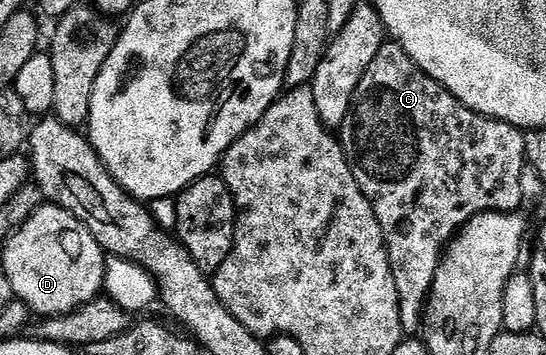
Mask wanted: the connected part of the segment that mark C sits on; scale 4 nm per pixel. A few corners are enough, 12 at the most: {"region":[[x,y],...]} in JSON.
{"region":[[385,44],[338,141],[405,335],[448,243],[521,209],[525,131]]}

